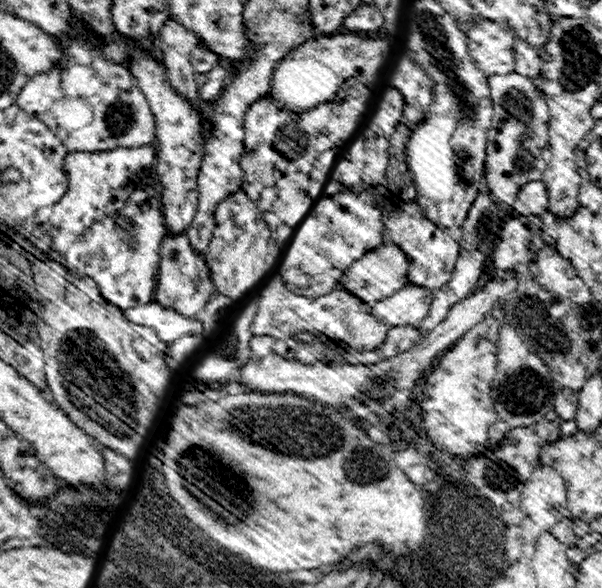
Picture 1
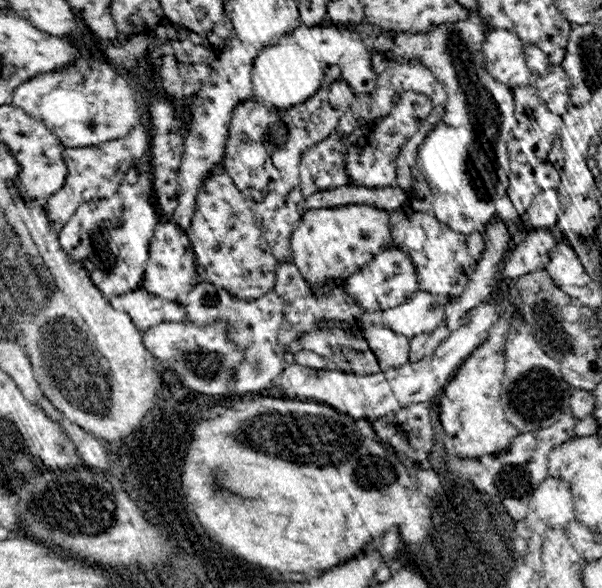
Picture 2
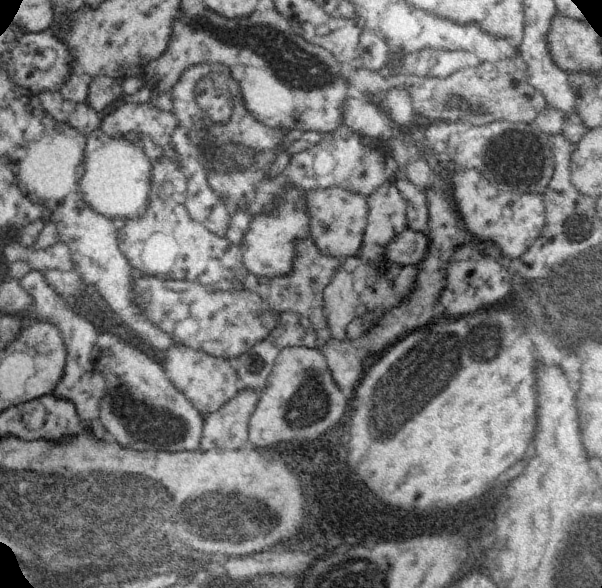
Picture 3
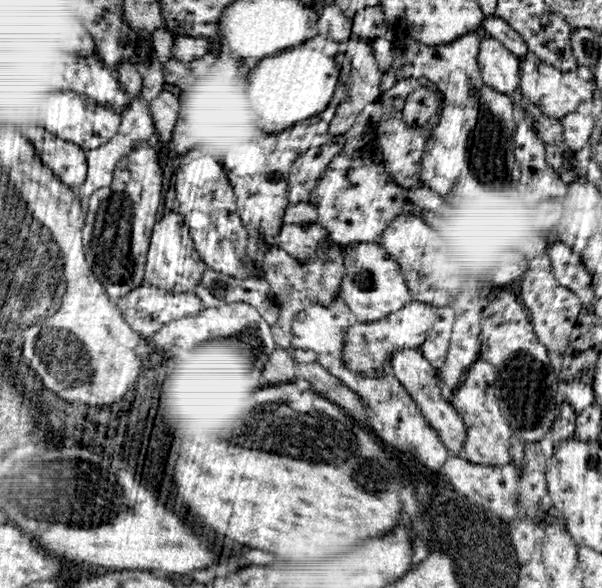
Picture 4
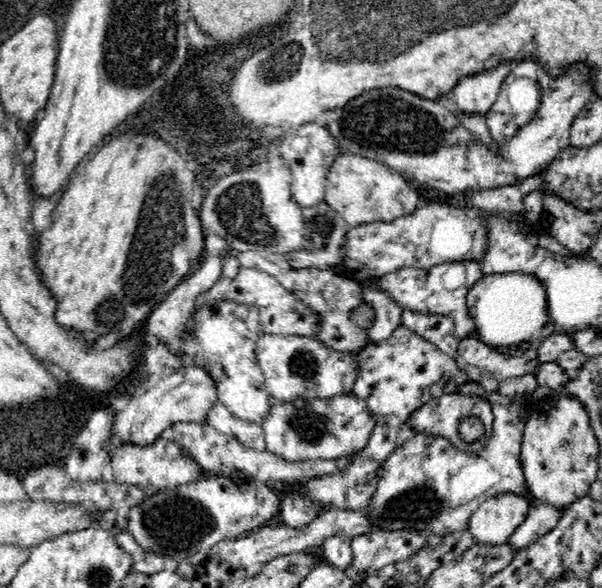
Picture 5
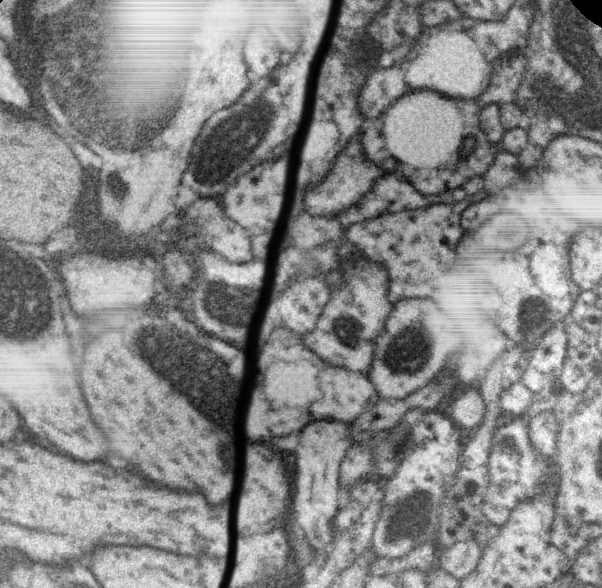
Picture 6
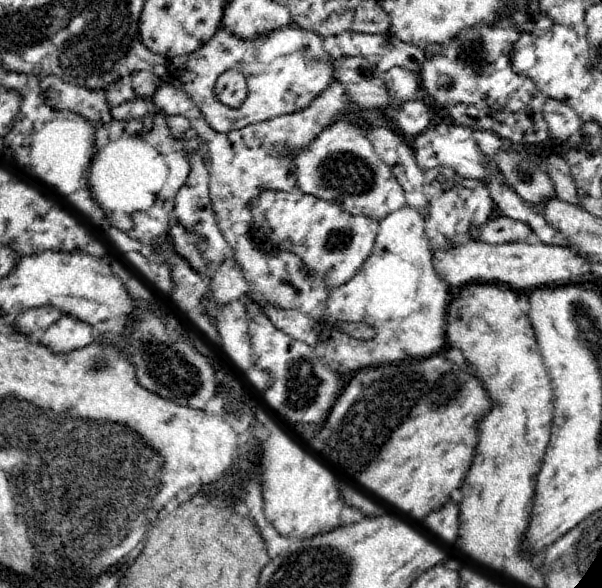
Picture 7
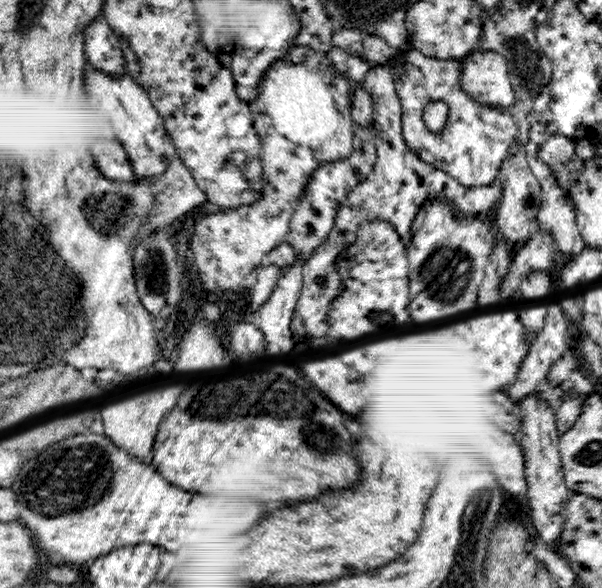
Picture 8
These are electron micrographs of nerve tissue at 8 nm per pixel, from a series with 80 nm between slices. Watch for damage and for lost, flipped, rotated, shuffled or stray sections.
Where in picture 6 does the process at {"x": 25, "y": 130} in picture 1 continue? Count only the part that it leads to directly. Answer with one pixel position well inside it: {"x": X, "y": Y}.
{"x": 262, "y": 52}

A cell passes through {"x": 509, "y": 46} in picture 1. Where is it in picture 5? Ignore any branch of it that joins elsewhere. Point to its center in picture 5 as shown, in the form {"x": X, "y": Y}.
{"x": 496, "y": 519}

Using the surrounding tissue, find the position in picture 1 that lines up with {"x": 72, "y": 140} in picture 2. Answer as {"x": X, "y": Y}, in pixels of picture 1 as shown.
{"x": 84, "y": 147}

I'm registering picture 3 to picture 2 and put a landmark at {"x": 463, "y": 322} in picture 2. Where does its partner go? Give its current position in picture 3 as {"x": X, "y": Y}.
{"x": 417, "y": 178}

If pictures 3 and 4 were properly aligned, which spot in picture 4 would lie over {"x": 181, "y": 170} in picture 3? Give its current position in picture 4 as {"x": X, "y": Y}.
{"x": 333, "y": 131}

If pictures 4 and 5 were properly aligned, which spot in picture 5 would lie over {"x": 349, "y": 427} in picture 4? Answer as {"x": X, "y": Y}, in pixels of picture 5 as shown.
{"x": 151, "y": 302}

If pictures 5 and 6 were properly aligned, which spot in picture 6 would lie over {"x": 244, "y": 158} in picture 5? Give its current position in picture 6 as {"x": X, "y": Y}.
{"x": 174, "y": 269}

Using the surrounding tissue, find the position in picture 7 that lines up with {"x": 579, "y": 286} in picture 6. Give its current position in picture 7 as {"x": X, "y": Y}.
{"x": 285, "y": 19}

